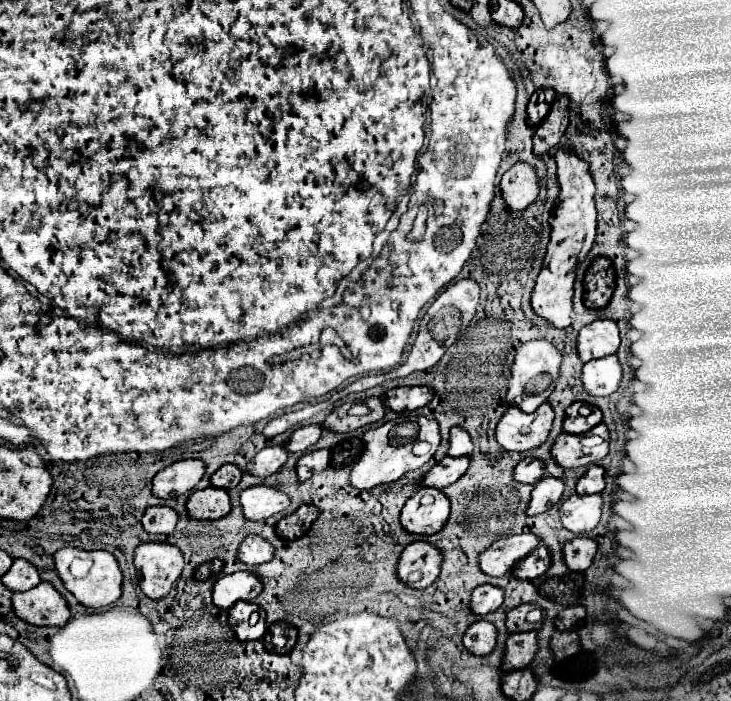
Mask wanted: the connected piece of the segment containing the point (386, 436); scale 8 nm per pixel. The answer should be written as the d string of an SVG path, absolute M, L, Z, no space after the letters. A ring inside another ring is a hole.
M400 414L396 420L388 420L384 424L380 424L378 428L370 428L364 432L364 450L360 460L354 464L352 468L352 476L350 476L350 484L354 488L374 488L376 484L386 484L386 482L394 482L400 476L404 476L410 470L418 470L422 468L438 450L440 446L440 428L438 428L438 420L422 416L422 414ZM416 440L424 440L430 444L430 452L426 456L416 456L414 454L414 442Z

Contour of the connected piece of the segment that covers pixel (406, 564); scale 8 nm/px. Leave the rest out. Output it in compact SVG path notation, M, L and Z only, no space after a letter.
M418 540L404 548L400 562L398 562L398 578L412 588L426 588L430 586L438 574L442 564L444 552L426 540Z

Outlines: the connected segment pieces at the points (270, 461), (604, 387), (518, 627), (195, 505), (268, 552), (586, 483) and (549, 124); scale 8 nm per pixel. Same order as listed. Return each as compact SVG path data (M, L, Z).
M280 444L274 446L266 446L264 450L260 450L250 462L248 462L248 472L254 476L270 476L272 472L280 470L282 464L288 460L288 450Z
M616 354L590 360L582 368L584 388L596 396L610 396L612 392L618 390L620 380L622 380L622 366Z
M520 604L516 608L512 608L508 612L508 618L506 618L506 626L510 632L526 632L526 630L532 630L532 628L526 628L526 612L528 610L534 610L536 604Z
M204 488L204 490L194 490L188 496L188 514L192 518L200 518L200 520L218 520L228 516L228 512L232 510L230 504L230 496L224 488Z
M248 534L238 548L238 558L246 564L262 564L274 558L274 546L258 534Z
M590 466L588 472L578 480L576 492L578 494L598 494L598 492L602 492L604 486L606 486L604 474L606 474L606 470L602 466Z
M560 96L554 104L548 116L538 124L534 134L534 152L538 156L546 154L548 150L556 148L560 144L560 138L564 136L568 128L568 98Z

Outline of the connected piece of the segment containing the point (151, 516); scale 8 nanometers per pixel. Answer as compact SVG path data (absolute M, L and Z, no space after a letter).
M150 506L142 518L142 526L152 534L172 534L178 522L178 512L170 506Z

